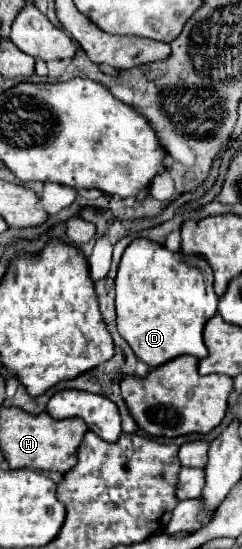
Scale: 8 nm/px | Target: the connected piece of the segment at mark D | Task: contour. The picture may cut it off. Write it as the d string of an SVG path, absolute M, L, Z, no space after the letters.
M137 238L123 252L115 290L117 330L149 368L183 354L207 356L203 326L217 312L217 294L213 292L213 270L205 258L199 254L183 254L181 250L171 252L163 244Z

